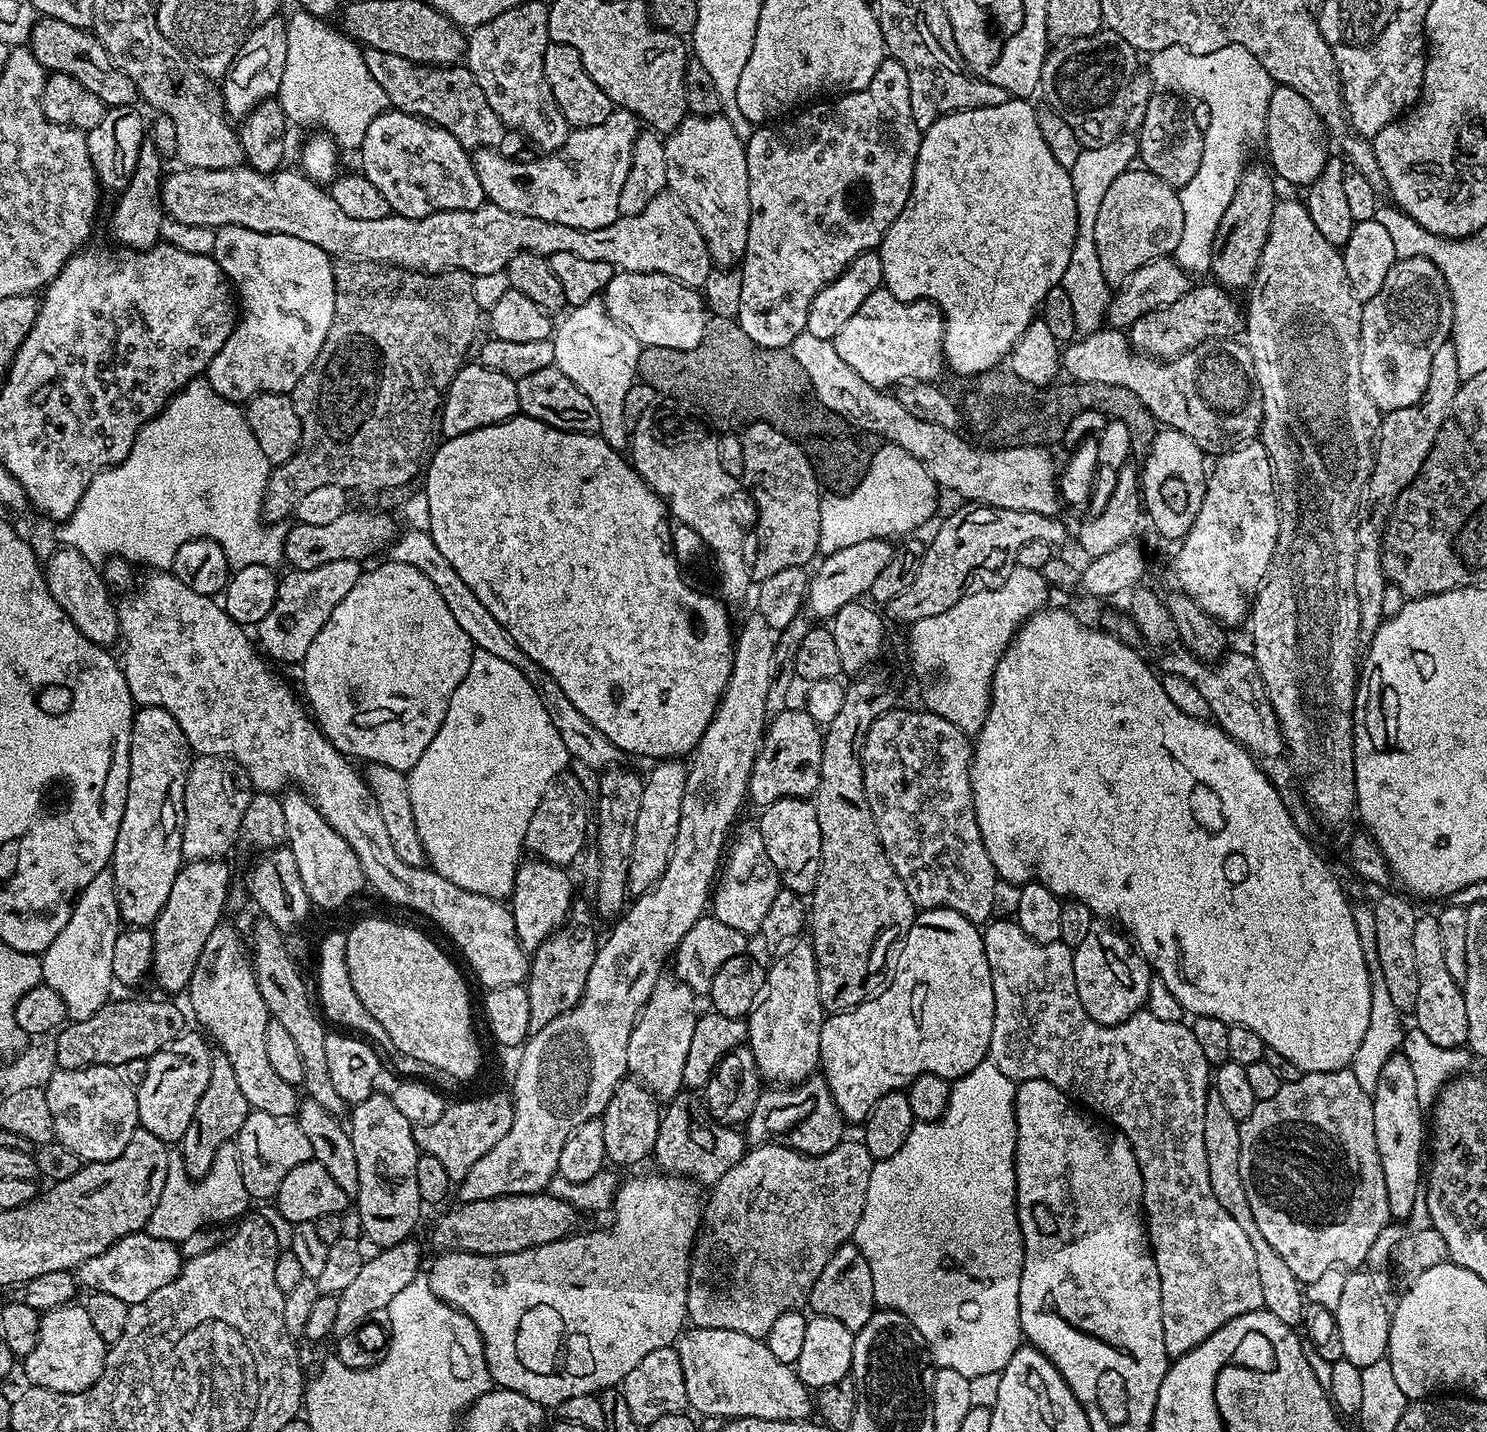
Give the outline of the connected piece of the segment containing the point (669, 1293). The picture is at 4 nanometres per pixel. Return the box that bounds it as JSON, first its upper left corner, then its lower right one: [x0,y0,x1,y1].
[426,1175,698,1410]

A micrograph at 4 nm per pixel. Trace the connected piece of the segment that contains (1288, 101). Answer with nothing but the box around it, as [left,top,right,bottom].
[1264,84,1330,184]

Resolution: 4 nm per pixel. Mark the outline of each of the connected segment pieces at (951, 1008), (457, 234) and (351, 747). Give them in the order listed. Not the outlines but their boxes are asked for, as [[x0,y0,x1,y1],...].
[[819,908,994,1125],[160,166,714,290],[302,559,474,774]]

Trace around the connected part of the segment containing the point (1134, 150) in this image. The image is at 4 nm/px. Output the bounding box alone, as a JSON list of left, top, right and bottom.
[1060,134,1140,333]

